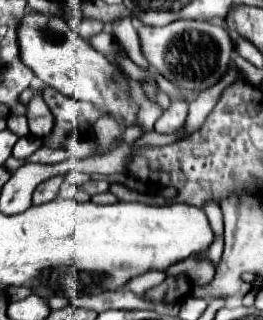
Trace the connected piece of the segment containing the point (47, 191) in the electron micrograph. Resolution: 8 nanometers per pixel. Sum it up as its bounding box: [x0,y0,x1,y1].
[32,174,64,204]

